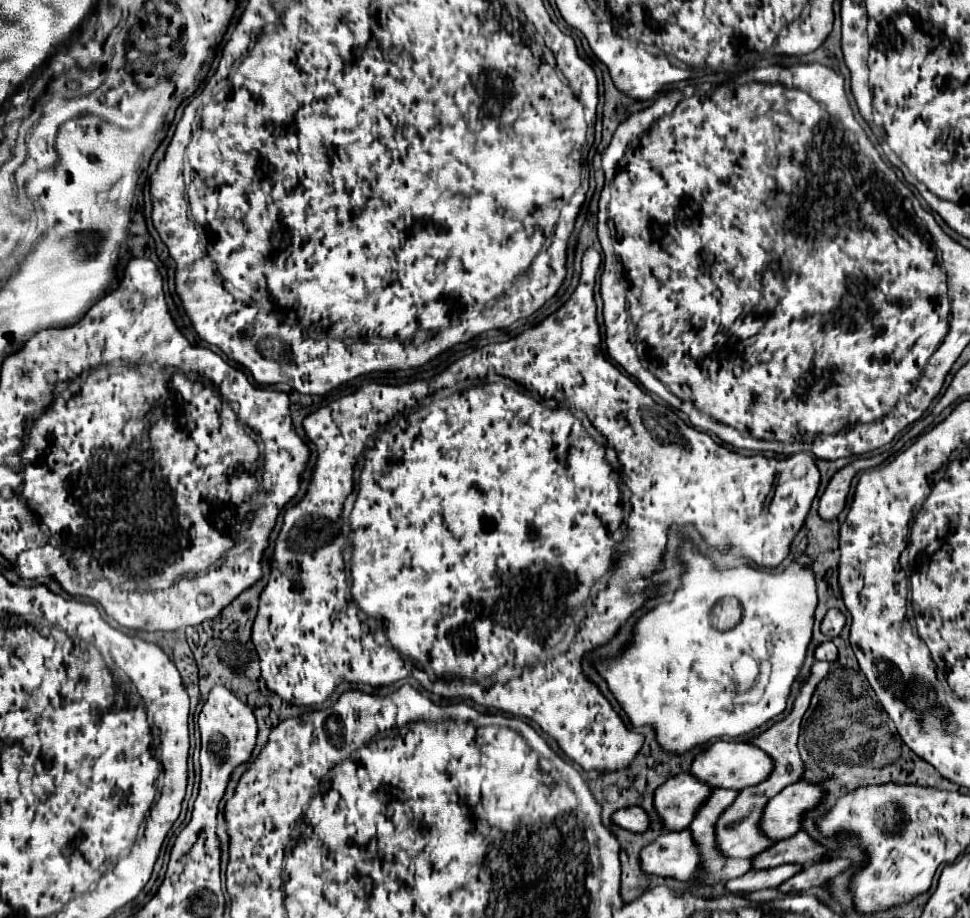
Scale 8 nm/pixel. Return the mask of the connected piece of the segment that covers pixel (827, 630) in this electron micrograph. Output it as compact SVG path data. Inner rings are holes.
M830 609L822 621L822 633L826 637L838 637L846 625L846 617L838 609Z

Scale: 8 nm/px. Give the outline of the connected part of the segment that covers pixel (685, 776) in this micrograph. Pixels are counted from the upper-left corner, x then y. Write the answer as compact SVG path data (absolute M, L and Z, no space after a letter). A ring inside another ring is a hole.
M680 773L656 789L654 807L664 819L666 831L684 831L696 819L698 809L710 799L712 787L690 773Z

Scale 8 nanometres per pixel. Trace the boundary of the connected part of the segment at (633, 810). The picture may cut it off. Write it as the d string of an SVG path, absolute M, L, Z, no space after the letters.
M634 805L634 807L628 807L628 809L620 809L612 815L612 821L628 831L634 831L634 833L644 833L648 831L650 827L650 817L648 813L640 807L640 805Z

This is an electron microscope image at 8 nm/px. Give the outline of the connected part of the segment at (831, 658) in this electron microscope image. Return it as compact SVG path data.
M824 641L822 645L818 645L816 649L816 659L818 661L828 661L828 663L834 663L838 659L838 649L832 641Z

